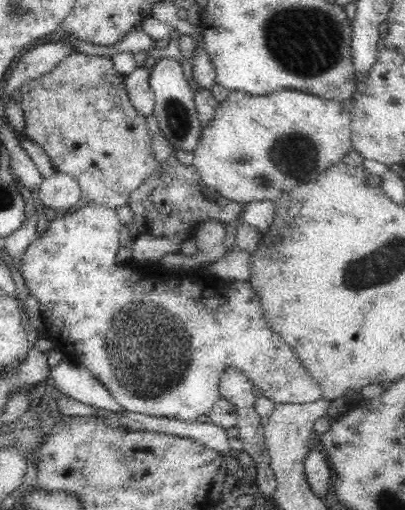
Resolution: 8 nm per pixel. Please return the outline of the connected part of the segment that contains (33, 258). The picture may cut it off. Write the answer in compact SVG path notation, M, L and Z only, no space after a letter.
M82 204L74 211L52 216L44 236L40 238L37 235L37 239L25 251L23 261L21 261L21 270L23 270L21 275L29 293L35 296L39 302L43 325L45 326L48 339L53 342L53 347L57 347L57 349L62 351L64 357L74 364L88 369L103 384L103 387L109 391L111 397L122 407L124 412L140 413L141 415L156 417L157 419L196 420L197 417L206 415L217 403L219 399L218 383L220 382L221 374L228 367L239 369L251 382L251 385L255 389L259 389L260 396L272 399L276 404L313 403L323 398L321 386L309 375L305 365L298 359L297 353L293 351L293 348L285 344L285 341L277 332L274 332L269 327L269 320L262 313L261 300L258 299L257 293L253 291L249 283L241 283L234 280L230 282L221 279L215 280L209 278L206 272L199 276L197 272L191 270L190 272L181 271L175 274L181 280L181 287L170 287L170 285L165 285L160 275L154 271L156 263L140 264L139 269L133 270L126 268L128 266L127 262L117 266L115 264L115 257L117 257L119 250L118 237L120 229L120 221L115 214L115 210L105 206Z

